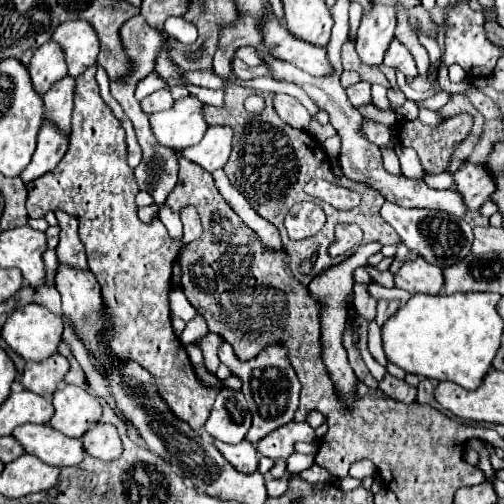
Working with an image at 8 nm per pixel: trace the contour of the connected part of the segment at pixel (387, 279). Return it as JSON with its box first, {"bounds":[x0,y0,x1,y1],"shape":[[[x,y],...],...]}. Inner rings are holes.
{"bounds":[366,265,394,287],"shape":[[[366,265],[366,271],[370,273],[370,277],[372,277],[376,283],[380,283],[380,285],[384,285],[384,287],[394,287],[394,285],[392,285],[392,273],[390,273],[390,271],[378,271],[378,269],[374,269],[372,265]]]}

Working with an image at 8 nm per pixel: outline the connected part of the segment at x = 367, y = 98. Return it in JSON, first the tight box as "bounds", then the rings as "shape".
{"bounds":[346,81,372,107],"shape":[[[360,81],[360,83],[352,85],[352,87],[348,87],[348,89],[346,89],[346,95],[350,97],[350,103],[352,103],[354,107],[370,105],[370,103],[372,103],[370,87],[372,87],[372,85],[370,85],[370,83],[366,83],[366,81]]]}

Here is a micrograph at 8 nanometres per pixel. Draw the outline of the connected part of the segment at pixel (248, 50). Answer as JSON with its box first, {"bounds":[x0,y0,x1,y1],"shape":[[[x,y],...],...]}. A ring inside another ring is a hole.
{"bounds":[236,47,262,67],"shape":[[[240,47],[238,51],[236,51],[236,57],[240,57],[246,65],[250,65],[250,67],[256,67],[256,65],[262,65],[262,59],[260,59],[260,55],[258,55],[258,50],[254,49],[254,47]]]}

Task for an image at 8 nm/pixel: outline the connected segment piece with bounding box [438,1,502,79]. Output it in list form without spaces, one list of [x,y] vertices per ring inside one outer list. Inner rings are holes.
[[[462,1],[448,7],[448,15],[446,15],[446,21],[444,21],[444,37],[446,37],[444,55],[438,61],[438,67],[458,63],[468,75],[472,75],[472,79],[490,75],[494,71],[498,57],[502,55],[502,49],[498,49],[492,41],[488,41],[488,37],[484,33],[482,13],[470,9],[470,5],[462,3]]]

